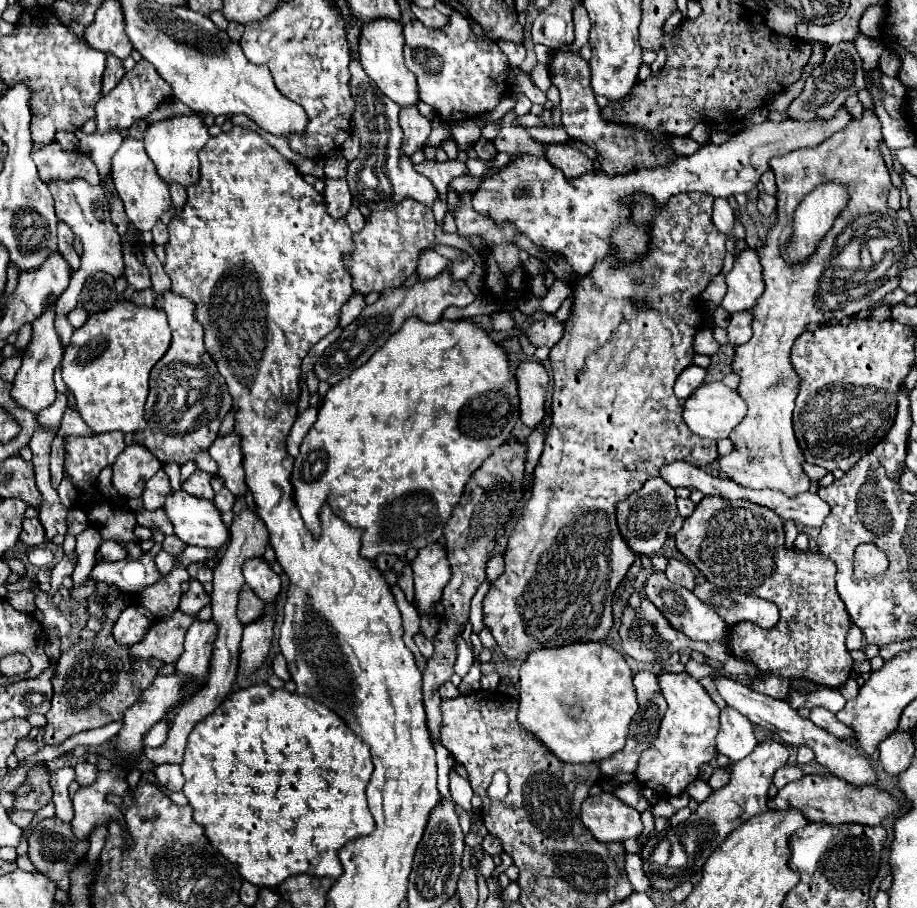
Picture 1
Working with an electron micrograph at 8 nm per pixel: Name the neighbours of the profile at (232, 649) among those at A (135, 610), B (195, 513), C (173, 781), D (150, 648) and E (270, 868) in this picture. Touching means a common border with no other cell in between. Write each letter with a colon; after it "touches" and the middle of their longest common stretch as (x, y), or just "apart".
A: apart
B: touches (228, 539)
C: touches (168, 764)
D: touches (211, 610)
E: touches (195, 724)

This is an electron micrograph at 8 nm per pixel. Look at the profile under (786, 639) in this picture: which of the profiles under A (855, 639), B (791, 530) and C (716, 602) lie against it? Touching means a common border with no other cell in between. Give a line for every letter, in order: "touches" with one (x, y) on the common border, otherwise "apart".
A: touches (845, 638)
B: touches (784, 538)
C: touches (752, 596)

